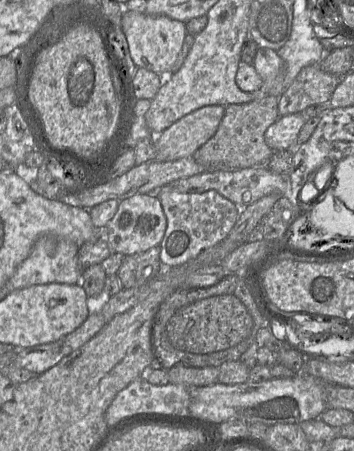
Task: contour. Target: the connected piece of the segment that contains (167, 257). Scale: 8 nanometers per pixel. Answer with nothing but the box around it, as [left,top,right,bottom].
[157,187,240,267]

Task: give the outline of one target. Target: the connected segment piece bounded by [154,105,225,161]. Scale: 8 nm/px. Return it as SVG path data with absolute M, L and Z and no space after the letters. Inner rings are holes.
M209 105L182 117L161 134L155 134L154 161L174 161L192 155L214 136L225 106Z

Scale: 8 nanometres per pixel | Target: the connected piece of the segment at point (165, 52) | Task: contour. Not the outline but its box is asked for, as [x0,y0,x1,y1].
[121,7,187,78]

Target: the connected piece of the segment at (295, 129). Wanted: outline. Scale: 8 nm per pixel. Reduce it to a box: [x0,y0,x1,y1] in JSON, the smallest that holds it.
[264,114,305,151]

